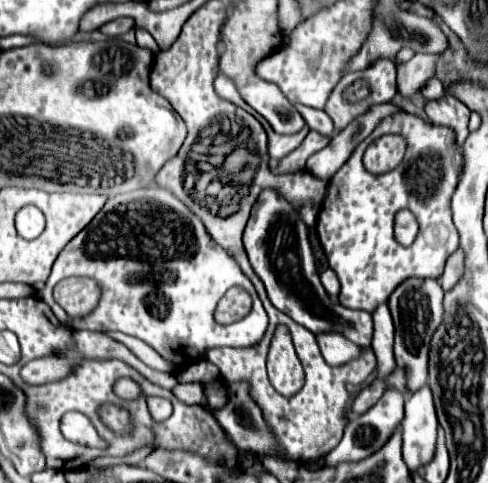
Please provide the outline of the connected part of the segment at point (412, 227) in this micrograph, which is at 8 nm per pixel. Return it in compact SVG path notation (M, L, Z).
M407 209L399 211L395 215L395 239L403 245L409 245L415 241L417 237L417 231L419 231L419 223L415 219L413 213L409 213Z

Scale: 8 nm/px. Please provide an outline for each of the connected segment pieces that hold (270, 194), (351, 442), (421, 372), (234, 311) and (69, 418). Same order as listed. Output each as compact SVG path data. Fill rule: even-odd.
M273 187L263 189L259 199L255 201L249 223L243 233L243 245L255 273L265 283L269 301L279 311L287 313L295 323L307 327L313 335L339 333L359 347L371 345L371 335L373 335L371 315L365 311L345 309L329 299L313 263L309 229L301 221L297 207L293 207L277 189Z
M389 391L367 413L353 417L349 421L341 443L325 457L325 465L335 467L345 461L363 461L363 459L371 457L373 453L377 453L377 449L381 449L389 441L389 437L395 433L395 429L401 425L401 421L403 421L403 395L397 391Z
M435 279L403 281L389 297L389 309L395 323L395 361L409 371L409 393L413 393L427 383L431 337L443 323L443 289Z
M229 289L229 293L225 293L225 297L219 301L217 305L217 323L229 325L241 317L245 317L251 309L251 297L249 293L245 293L245 289Z
M65 413L61 419L61 431L69 441L92 447L108 447L108 444L99 437L89 417L85 417L83 413Z

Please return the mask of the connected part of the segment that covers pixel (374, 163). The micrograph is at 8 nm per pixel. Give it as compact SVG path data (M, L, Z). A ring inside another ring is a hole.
M388 134L372 142L363 155L365 169L373 175L381 175L399 167L405 157L405 137Z

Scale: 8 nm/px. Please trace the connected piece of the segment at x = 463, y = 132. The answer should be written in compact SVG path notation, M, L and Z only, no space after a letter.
M447 95L439 101L427 101L425 113L431 119L431 123L441 123L445 127L451 127L457 135L457 145L463 147L469 135L467 123L469 123L469 113L471 113L465 103L461 103L453 95Z

